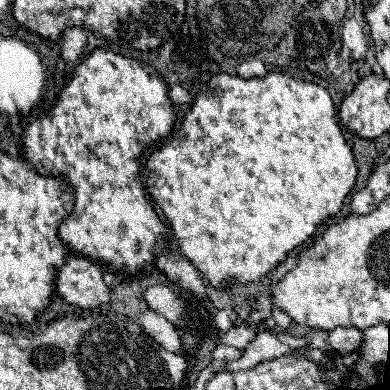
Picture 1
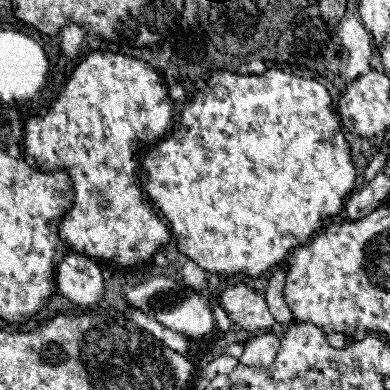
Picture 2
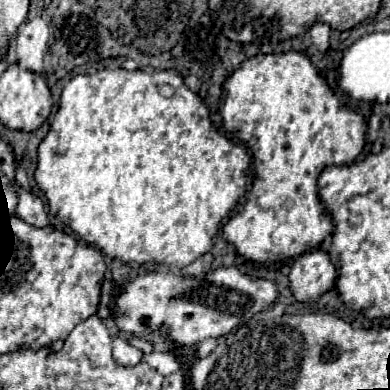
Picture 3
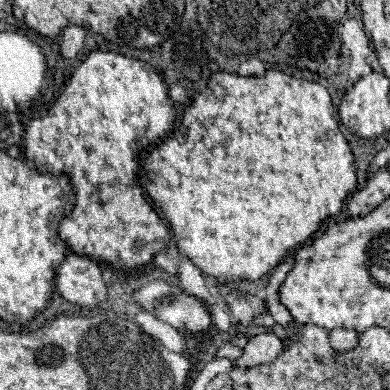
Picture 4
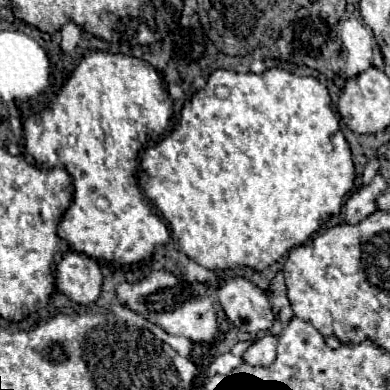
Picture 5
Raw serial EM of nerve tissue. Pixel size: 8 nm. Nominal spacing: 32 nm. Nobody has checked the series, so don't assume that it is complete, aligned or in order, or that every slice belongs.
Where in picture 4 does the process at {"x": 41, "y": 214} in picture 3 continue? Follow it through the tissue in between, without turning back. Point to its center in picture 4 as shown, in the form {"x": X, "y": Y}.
{"x": 362, "y": 203}

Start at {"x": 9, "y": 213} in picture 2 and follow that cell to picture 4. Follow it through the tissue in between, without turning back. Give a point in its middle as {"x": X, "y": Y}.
{"x": 4, "y": 246}

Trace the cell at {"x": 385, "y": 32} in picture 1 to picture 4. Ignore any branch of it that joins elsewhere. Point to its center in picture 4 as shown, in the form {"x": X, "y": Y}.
{"x": 377, "y": 5}

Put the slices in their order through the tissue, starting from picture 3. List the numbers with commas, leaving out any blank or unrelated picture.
3, 5, 2, 4, 1

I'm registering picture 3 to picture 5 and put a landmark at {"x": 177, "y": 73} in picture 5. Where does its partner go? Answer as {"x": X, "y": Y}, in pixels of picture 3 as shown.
{"x": 212, "y": 73}

